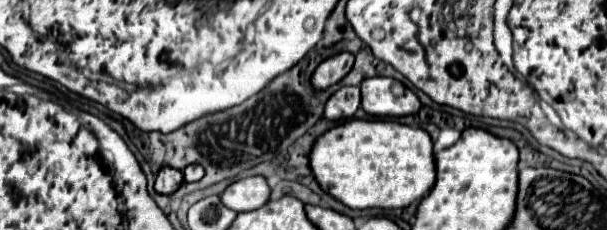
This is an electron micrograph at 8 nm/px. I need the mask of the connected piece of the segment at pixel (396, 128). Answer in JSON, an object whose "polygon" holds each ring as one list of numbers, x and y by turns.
{"polygon":[[351,118,339,126,333,126,321,134,311,152,309,168,329,196,339,200,349,208,405,208,413,200,421,200,435,184,435,164,433,164,433,142,429,134,421,128,403,126,393,120,357,120]]}

